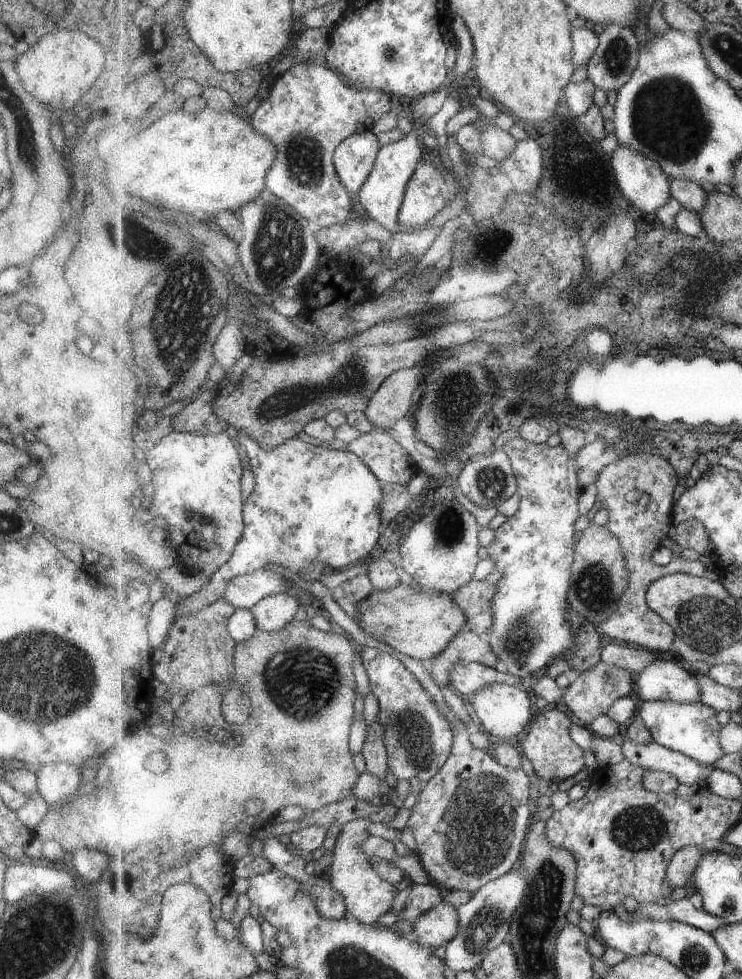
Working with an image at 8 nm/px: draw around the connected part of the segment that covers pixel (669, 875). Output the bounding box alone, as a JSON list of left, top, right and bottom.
[666,846,707,888]

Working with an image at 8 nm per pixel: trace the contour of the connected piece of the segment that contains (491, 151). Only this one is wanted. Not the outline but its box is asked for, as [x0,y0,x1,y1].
[479,120,518,162]

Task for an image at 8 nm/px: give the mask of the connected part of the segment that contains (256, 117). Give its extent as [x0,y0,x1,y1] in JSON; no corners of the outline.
[251,62,394,228]

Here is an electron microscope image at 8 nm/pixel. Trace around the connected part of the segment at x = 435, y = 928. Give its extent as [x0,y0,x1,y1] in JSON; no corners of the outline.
[413,902,458,951]

